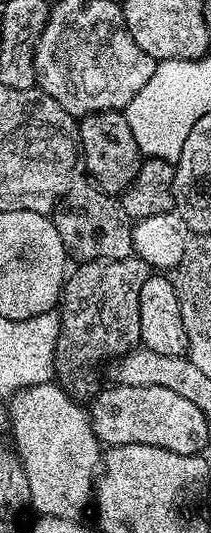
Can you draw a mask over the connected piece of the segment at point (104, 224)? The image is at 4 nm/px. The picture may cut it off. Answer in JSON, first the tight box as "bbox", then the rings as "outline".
{"bbox":[52,179,134,262],"outline":[[[74,179],[71,187],[62,195],[61,200],[53,206],[52,219],[63,247],[74,262],[118,261],[134,256],[132,229],[134,222],[123,211],[120,200],[112,193],[105,193],[92,180]]]}

